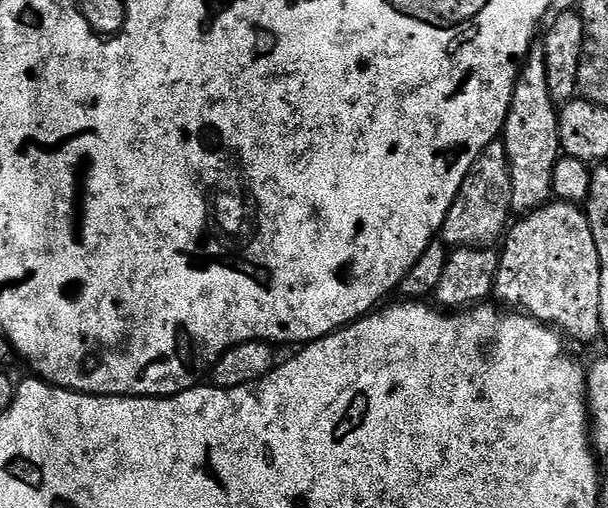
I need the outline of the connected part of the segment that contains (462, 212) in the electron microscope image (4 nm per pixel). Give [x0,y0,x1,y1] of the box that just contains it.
[442,140,512,247]

